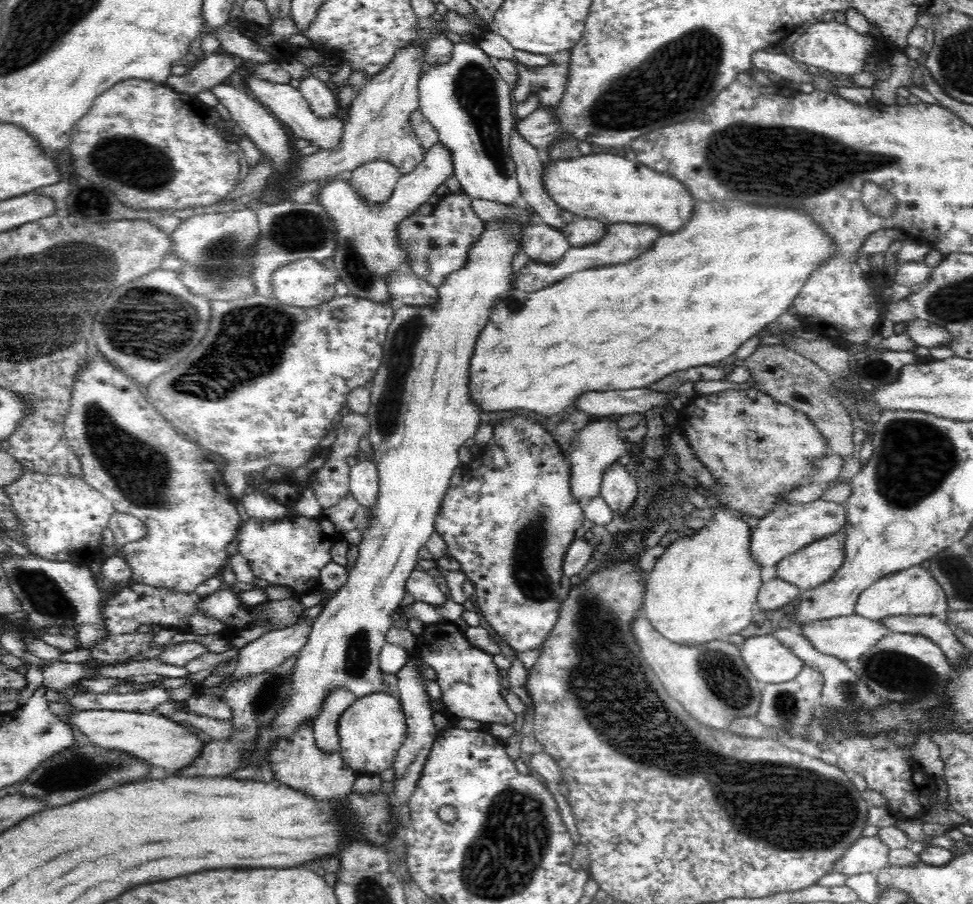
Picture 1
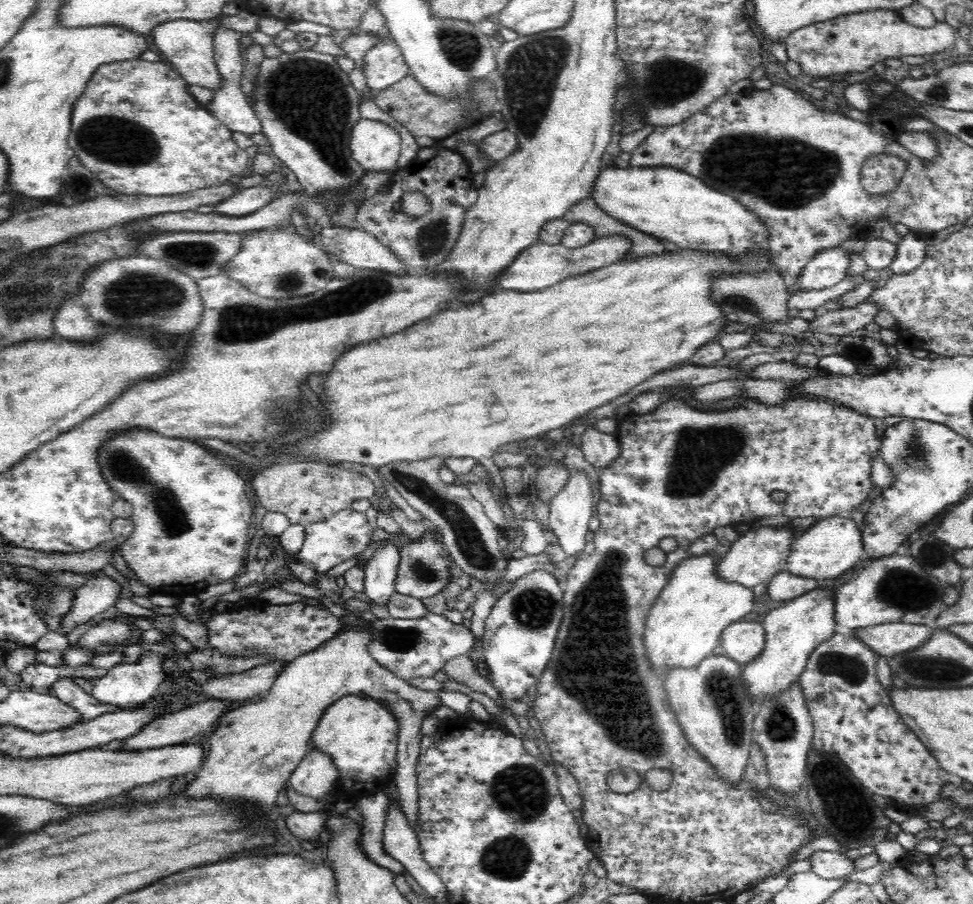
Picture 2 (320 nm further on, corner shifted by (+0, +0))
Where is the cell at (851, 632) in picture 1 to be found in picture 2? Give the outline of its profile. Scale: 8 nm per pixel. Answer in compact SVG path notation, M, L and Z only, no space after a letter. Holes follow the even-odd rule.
M890 622L849 632L862 643L866 643L875 653L888 658L926 644L933 631L924 625Z

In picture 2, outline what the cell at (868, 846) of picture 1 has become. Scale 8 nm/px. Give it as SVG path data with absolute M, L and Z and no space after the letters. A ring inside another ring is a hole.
M818 850L810 858L811 871L826 880L842 878L846 874L853 873L856 870L854 864L856 860L849 860L840 852L826 852L826 850Z

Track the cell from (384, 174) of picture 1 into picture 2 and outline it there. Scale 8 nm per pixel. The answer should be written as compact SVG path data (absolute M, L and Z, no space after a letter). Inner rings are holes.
M361 118L356 122L351 132L351 155L367 171L396 172L396 170L400 170L396 168L396 161L400 158L401 142L400 134L389 124L378 120Z

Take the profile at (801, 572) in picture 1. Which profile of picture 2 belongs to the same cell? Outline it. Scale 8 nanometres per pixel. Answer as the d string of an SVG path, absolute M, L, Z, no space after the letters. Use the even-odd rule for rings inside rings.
M835 515L819 519L810 530L798 532L789 548L785 570L820 581L841 576L864 557L864 543L856 522L850 516Z

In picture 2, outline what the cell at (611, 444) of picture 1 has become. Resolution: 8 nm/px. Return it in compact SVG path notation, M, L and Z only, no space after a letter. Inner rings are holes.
M572 472L568 483L549 502L548 526L557 536L557 543L568 556L576 556L586 546L588 522L592 518L592 485L583 472Z

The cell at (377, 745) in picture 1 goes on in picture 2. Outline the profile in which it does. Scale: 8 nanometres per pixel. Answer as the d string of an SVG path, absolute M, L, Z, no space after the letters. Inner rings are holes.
M352 693L328 705L312 733L310 749L315 748L333 758L339 772L336 780L338 794L352 786L359 788L360 793L368 794L367 786L371 786L372 791L384 790L375 784L379 778L396 779L399 732L392 710L386 709L376 699Z

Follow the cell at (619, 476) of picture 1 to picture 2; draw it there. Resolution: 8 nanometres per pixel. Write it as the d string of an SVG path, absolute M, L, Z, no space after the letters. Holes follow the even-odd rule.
M586 426L581 436L584 456L596 470L606 468L619 453L619 440L614 434L600 432L595 426Z

